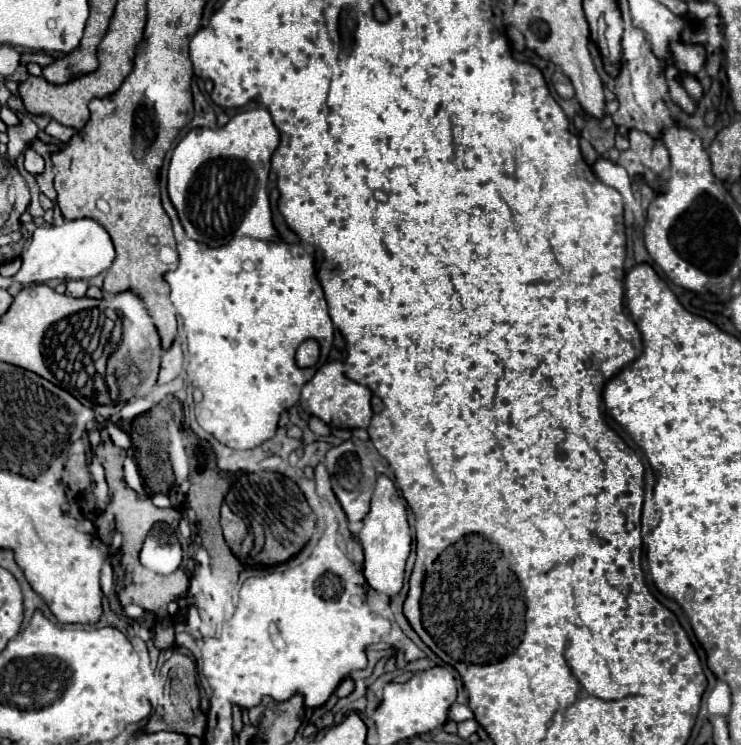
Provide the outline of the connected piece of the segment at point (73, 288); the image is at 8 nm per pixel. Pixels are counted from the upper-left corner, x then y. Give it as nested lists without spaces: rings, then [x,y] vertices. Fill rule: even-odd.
[[[70,280],[70,282],[66,282],[66,296],[80,298],[86,294],[86,288],[88,288],[86,280]]]

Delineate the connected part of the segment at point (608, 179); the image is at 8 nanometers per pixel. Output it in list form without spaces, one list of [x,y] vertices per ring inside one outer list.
[[[598,158],[596,162],[594,162],[594,172],[596,172],[596,176],[606,184],[606,186],[612,186],[612,188],[616,188],[620,194],[622,194],[622,198],[624,198],[624,202],[626,204],[632,204],[634,202],[634,196],[632,196],[632,186],[630,186],[630,176],[628,176],[628,172],[620,166],[620,164],[614,164],[614,162],[610,162],[608,158]]]

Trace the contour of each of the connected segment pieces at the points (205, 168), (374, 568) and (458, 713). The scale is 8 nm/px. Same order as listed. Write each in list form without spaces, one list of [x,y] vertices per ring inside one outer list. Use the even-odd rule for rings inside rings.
[[[266,108],[238,112],[224,128],[194,128],[180,140],[168,168],[168,196],[188,238],[208,248],[240,236],[282,242],[272,224],[266,192],[270,158],[278,142],[280,134]]]
[[[380,476],[374,486],[372,494],[372,506],[370,512],[364,518],[364,526],[358,532],[358,540],[364,548],[364,576],[368,580],[368,586],[386,592],[388,596],[398,594],[404,582],[404,566],[406,558],[410,554],[412,538],[410,538],[410,528],[406,520],[406,508],[398,496],[398,490],[394,482],[388,476]]]
[[[452,704],[452,708],[450,708],[450,714],[448,714],[448,718],[450,720],[454,720],[454,722],[464,722],[464,720],[470,720],[474,714],[472,714],[472,710],[468,708],[468,706],[464,706],[464,704]]]

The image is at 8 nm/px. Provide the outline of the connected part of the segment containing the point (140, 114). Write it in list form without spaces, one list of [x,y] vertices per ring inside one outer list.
[[[142,32],[142,40],[134,48],[132,72],[128,74],[128,78],[114,94],[106,98],[94,98],[90,102],[90,120],[86,122],[86,126],[78,130],[58,152],[52,154],[52,164],[56,168],[54,186],[58,192],[58,206],[62,210],[62,216],[68,220],[92,218],[100,222],[108,230],[116,246],[116,260],[104,276],[104,290],[110,294],[134,290],[136,294],[140,294],[158,326],[164,348],[170,348],[172,340],[176,338],[176,308],[170,302],[170,286],[164,280],[164,274],[170,270],[170,266],[160,262],[158,250],[162,246],[176,248],[176,240],[172,236],[170,218],[166,220],[166,212],[160,204],[158,170],[180,128],[184,128],[192,120],[192,116],[184,112],[184,108],[192,108],[192,96],[188,96],[192,80],[188,80],[188,76],[193,76],[188,48],[176,48],[176,44],[168,44],[168,40],[164,40],[160,48],[152,48],[152,44],[144,40]]]

